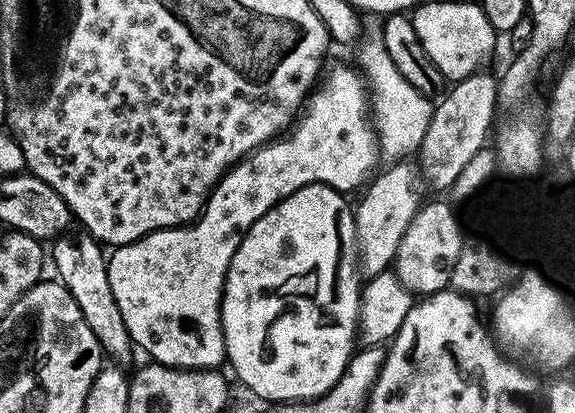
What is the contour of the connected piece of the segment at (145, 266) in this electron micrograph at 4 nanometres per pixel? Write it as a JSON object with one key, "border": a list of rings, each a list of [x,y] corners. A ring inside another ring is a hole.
{"border":[[[334,67],[331,71],[329,68],[307,95],[288,134],[258,147],[235,167],[231,167],[215,185],[201,215],[193,223],[185,227],[153,231],[136,242],[115,248],[109,254],[109,284],[124,318],[125,328],[129,331],[131,342],[146,351],[153,362],[185,371],[221,368],[227,362],[222,332],[223,285],[228,265],[251,225],[260,221],[260,217],[264,217],[264,213],[272,210],[279,201],[310,183],[323,183],[337,191],[351,193],[371,178],[370,170],[380,163],[378,135],[374,132],[372,122],[368,84],[351,67]]]}

